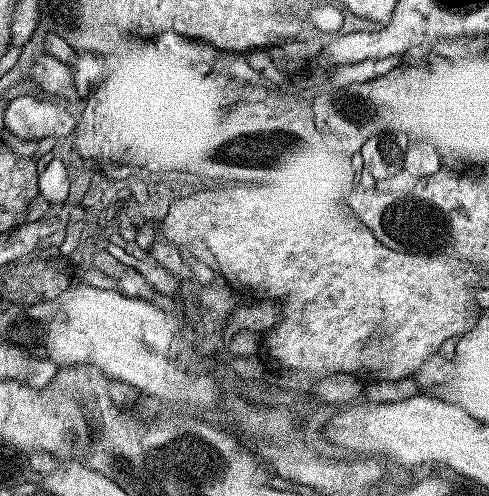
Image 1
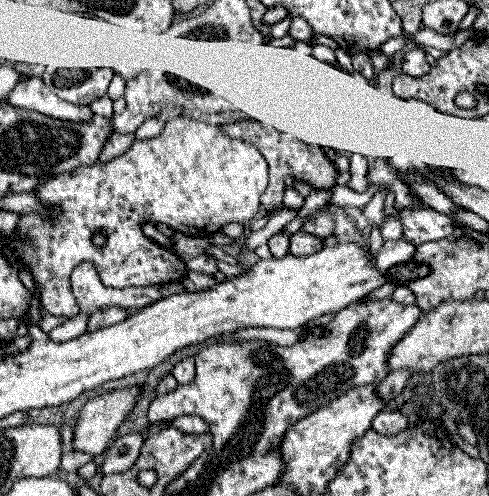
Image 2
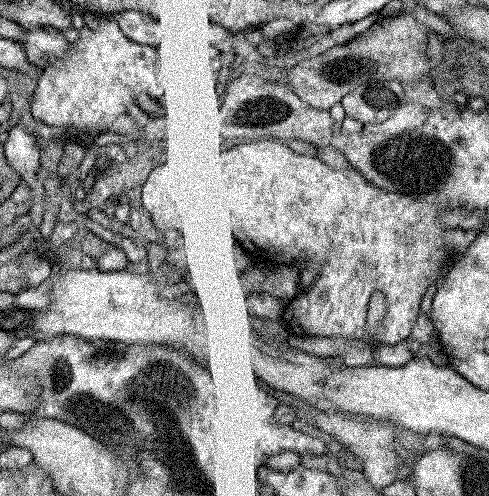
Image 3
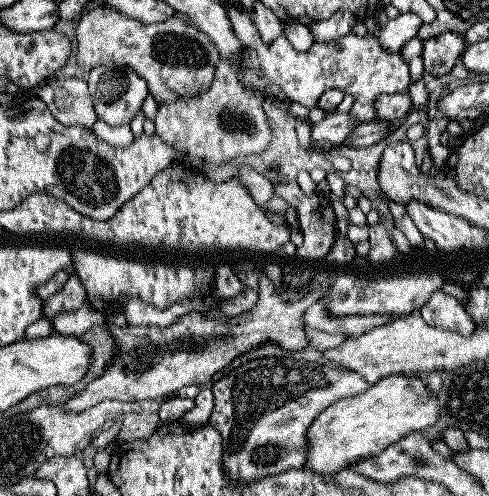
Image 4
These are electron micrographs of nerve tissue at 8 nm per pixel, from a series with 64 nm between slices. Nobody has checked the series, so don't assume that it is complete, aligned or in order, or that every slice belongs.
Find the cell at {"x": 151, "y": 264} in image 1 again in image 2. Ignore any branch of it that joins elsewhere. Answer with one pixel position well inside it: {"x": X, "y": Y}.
{"x": 278, "y": 245}

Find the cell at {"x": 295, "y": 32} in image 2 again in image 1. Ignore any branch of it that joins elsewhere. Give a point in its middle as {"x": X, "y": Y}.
{"x": 138, "y": 157}

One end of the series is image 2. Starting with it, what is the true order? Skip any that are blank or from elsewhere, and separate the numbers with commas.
2, 3, 1, 4

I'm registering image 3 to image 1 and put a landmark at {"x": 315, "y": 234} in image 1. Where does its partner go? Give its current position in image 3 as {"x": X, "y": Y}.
{"x": 303, "y": 178}

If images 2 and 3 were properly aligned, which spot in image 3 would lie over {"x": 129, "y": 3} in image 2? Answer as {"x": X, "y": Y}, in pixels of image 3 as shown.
{"x": 335, "y": 75}

